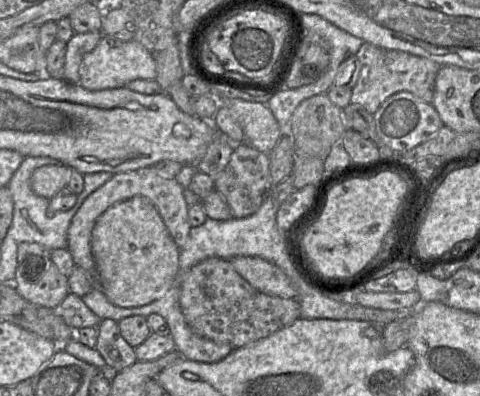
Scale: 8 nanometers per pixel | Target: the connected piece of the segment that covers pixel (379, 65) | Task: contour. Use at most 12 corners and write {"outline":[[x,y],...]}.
{"outline":[[364,42],[350,103],[374,114],[406,91],[432,103],[441,66]]}

